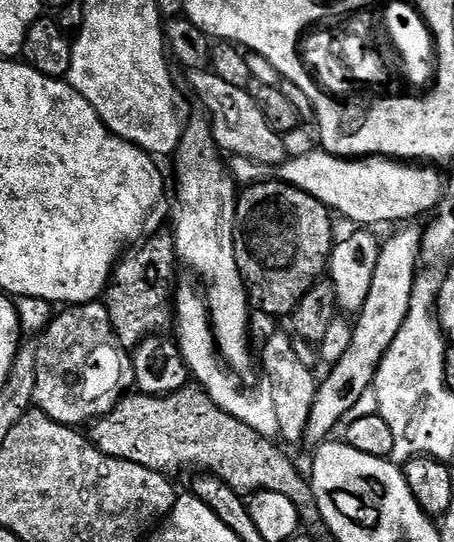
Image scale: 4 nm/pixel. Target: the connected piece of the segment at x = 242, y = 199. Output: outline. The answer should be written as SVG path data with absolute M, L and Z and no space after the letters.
M279 178L245 186L236 201L234 255L251 306L264 315L291 316L317 283L325 278L332 256L333 212L328 206Z

